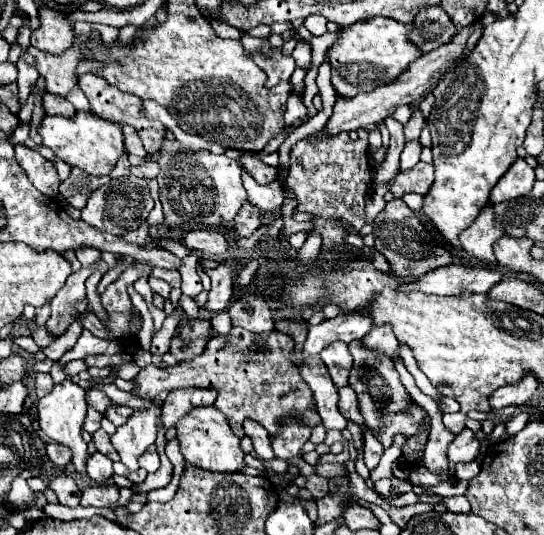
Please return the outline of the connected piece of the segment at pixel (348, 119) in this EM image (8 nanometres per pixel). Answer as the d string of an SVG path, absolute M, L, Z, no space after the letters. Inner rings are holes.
M466 26L448 44L442 44L436 50L416 58L416 62L412 62L412 66L408 66L408 70L404 70L404 74L400 74L400 78L396 78L396 82L388 82L388 86L378 86L372 92L364 92L354 98L348 98L348 100L338 98L334 104L334 114L326 122L328 134L354 132L354 130L364 128L366 124L384 122L384 118L390 116L402 104L418 104L426 96L426 92L432 90L432 86L436 86L436 82L446 74L446 70L464 54L466 40L468 40L470 32L472 32L472 26Z

